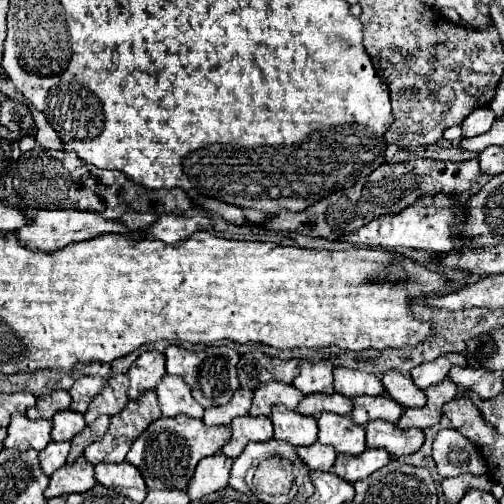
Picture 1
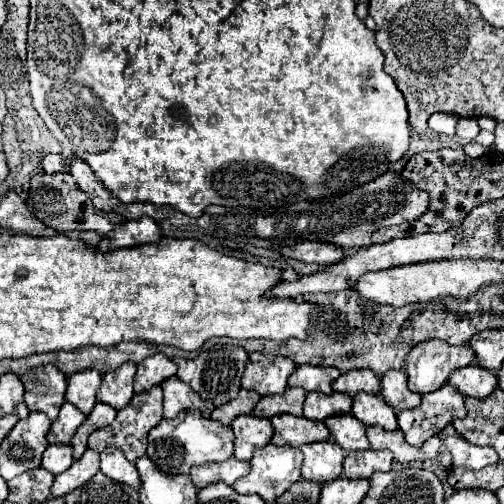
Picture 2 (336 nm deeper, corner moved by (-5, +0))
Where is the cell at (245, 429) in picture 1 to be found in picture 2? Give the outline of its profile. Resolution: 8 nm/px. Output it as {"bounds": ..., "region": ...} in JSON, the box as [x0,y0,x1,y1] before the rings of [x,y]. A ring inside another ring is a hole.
{"bounds":[231,414,273,460],"region":[[[253,414],[239,416],[231,424],[235,434],[235,458],[237,460],[251,460],[253,450],[257,446],[267,446],[273,436],[273,426],[269,420],[257,418]]]}

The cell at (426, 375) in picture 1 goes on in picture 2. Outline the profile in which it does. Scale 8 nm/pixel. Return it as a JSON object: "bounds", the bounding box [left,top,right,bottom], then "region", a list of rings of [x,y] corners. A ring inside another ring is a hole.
{"bounds":[405,340,475,394],"region":[[[425,340],[405,356],[407,386],[411,392],[427,394],[439,390],[453,370],[465,368],[475,360],[469,344],[451,346],[443,340]]]}

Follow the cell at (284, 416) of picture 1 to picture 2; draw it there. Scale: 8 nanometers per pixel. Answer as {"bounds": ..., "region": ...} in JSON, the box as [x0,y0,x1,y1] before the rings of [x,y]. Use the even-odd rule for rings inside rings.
{"bounds":[271,416,329,446],"region":[[[273,416],[271,424],[275,428],[273,440],[277,446],[303,446],[309,442],[323,442],[329,438],[329,430],[323,422],[311,422],[303,416]]]}

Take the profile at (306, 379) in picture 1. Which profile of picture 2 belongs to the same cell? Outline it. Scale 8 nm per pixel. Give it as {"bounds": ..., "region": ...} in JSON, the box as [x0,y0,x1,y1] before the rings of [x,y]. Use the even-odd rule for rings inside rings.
{"bounds":[289,366,341,394],"region":[[[297,366],[289,376],[289,386],[301,386],[307,392],[319,390],[323,394],[331,394],[331,382],[339,376],[341,372],[329,366]]]}

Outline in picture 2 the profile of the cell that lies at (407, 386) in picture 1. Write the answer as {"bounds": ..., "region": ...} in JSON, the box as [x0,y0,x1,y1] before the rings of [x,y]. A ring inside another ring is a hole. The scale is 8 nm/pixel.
{"bounds":[381,370,421,410],"region":[[[389,370],[381,378],[381,396],[395,410],[407,410],[421,404],[421,396],[407,388],[407,376],[403,370]]]}

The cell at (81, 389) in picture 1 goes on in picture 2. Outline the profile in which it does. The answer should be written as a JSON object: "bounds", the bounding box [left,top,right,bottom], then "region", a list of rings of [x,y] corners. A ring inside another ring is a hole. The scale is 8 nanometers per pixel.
{"bounds":[65,370,101,414],"region":[[[83,370],[67,378],[67,392],[65,400],[79,406],[83,414],[89,414],[95,406],[95,392],[99,388],[101,374],[97,370]]]}

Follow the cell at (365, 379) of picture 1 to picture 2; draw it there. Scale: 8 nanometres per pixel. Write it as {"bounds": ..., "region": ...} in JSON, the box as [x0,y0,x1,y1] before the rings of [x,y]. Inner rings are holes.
{"bounds":[333,370,381,396],"region":[[[349,370],[333,382],[333,390],[345,392],[349,396],[355,396],[357,392],[379,394],[381,392],[381,380],[373,370]]]}

